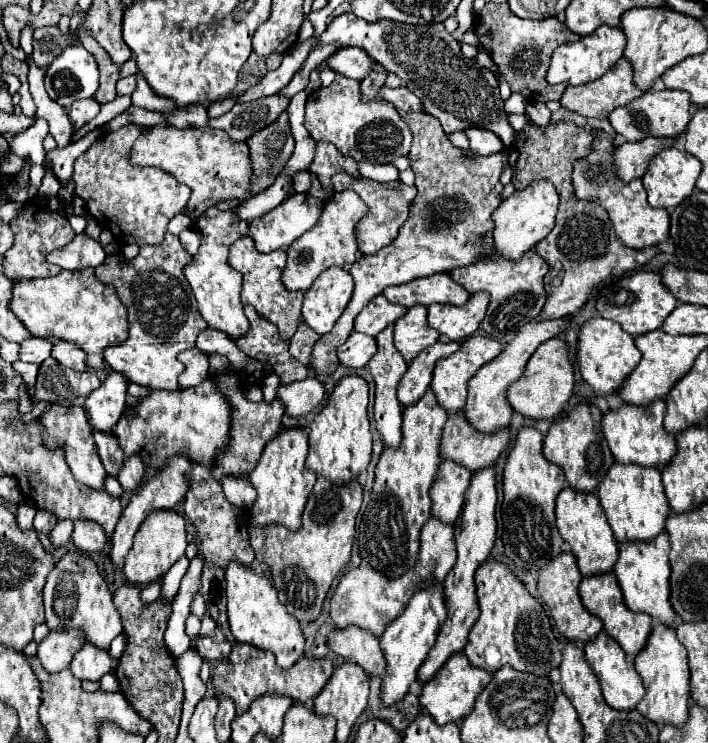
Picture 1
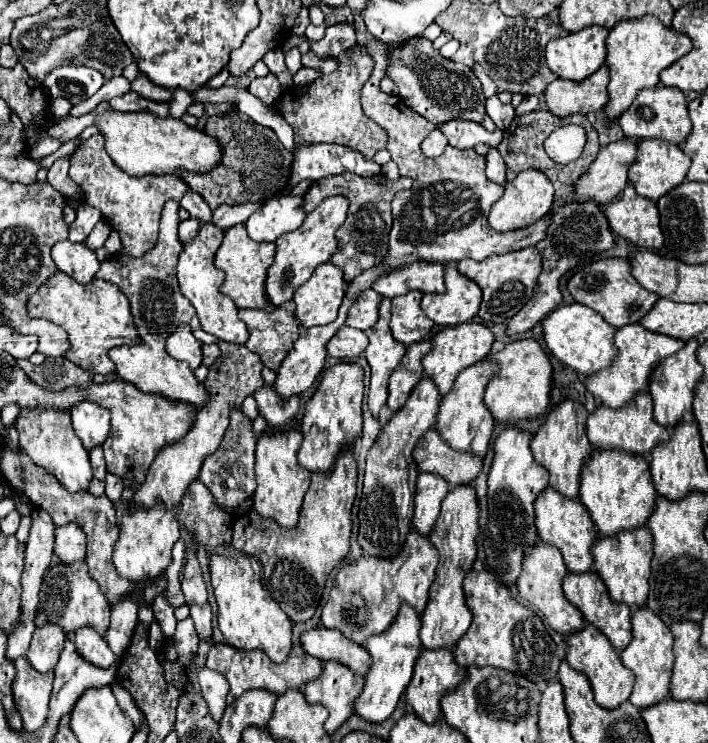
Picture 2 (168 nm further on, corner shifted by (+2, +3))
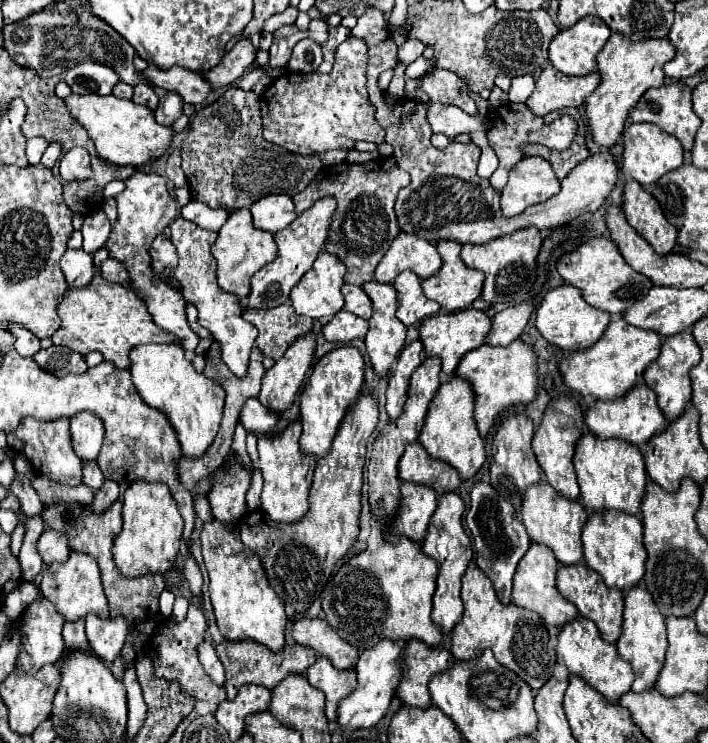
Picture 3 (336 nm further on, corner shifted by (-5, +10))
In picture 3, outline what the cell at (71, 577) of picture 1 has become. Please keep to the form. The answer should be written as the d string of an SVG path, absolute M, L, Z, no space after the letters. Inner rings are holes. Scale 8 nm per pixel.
M72 551L66 563L52 563L44 569L42 581L40 581L40 591L42 595L54 603L60 615L64 615L66 621L76 621L86 617L88 613L94 613L98 617L108 619L108 603L104 601L104 589L100 581L100 571L98 565L92 557L86 553L76 553Z

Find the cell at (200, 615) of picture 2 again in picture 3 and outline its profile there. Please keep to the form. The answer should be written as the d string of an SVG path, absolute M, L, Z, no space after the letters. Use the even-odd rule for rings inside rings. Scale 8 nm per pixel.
M188 557L188 559L184 561L184 577L186 577L188 585L190 585L192 595L200 597L200 589L202 589L202 573L200 573L200 569L198 569L198 565L196 565L196 561L194 561L192 557Z

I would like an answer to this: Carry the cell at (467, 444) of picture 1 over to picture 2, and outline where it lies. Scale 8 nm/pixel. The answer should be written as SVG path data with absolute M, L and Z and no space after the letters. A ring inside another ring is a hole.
M435 428L429 430L423 440L419 440L413 456L421 472L435 472L445 476L451 486L471 484L483 468L481 456L449 448L449 444Z

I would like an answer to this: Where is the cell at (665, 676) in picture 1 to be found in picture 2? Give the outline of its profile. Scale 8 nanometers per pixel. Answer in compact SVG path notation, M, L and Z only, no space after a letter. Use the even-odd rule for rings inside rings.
M649 608L635 610L631 624L633 624L633 640L621 652L621 660L635 674L635 688L629 696L629 702L635 708L643 710L643 708L649 708L651 704L657 704L657 702L671 696L669 684L671 684L673 662L675 662L675 658L673 658L673 634L665 626L665 622L657 614L653 614Z

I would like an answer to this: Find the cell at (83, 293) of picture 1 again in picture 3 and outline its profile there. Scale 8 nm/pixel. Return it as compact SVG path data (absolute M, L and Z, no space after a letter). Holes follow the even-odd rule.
M96 275L94 281L84 289L68 289L68 297L64 297L64 301L60 303L60 319L62 319L62 329L58 329L52 335L54 345L64 345L64 347L68 347L68 349L72 349L72 351L76 351L80 355L86 355L90 351L100 351L106 361L112 361L120 369L130 367L130 357L128 355L130 355L130 351L134 347L138 347L142 343L174 343L174 345L180 345L178 337L174 337L172 333L168 333L164 329L160 329L152 321L144 301L136 293L132 293L124 285L110 283L110 281L102 279L100 275Z

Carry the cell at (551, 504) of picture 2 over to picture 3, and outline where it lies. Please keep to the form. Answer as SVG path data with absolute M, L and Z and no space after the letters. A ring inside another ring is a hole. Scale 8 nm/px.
M540 481L532 487L526 489L522 497L522 507L520 507L522 523L530 535L530 541L542 543L552 549L554 557L562 565L572 565L582 561L580 553L580 533L584 527L584 521L588 519L588 513L578 501L568 501L566 497L560 497L546 481Z

